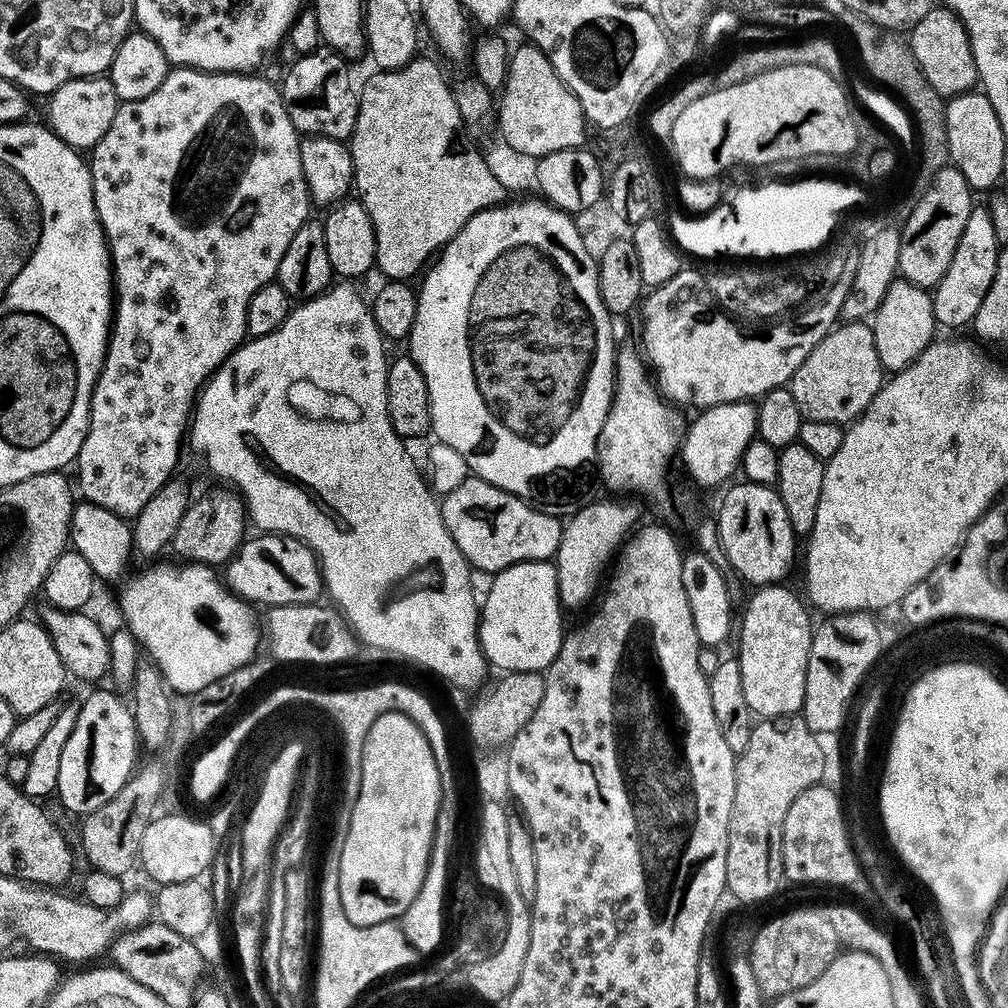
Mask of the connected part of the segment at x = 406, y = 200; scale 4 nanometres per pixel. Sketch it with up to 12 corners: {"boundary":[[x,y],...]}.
{"boundary":[[432,60],[359,89],[375,267],[412,278],[510,193]]}

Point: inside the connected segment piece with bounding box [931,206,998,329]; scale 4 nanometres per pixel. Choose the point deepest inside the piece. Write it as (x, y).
(956, 297)

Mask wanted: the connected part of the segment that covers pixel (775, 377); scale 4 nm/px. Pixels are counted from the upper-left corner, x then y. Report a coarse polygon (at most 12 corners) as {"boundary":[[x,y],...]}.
{"boundary":[[695,267],[642,300],[660,395],[703,410],[785,387],[808,320],[744,340]]}

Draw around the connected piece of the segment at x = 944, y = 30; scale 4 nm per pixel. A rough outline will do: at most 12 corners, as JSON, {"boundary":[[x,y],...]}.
{"boundary":[[934,6],[910,29],[926,82],[942,98],[977,87],[962,22]]}

